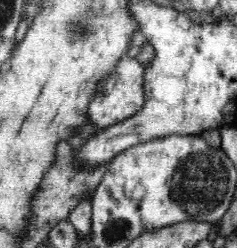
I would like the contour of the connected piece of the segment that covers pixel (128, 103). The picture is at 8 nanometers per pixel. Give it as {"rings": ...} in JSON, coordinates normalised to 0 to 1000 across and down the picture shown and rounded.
{"rings":[[[523,222],[494,246],[477,298],[422,343],[422,375],[405,375],[380,403],[380,431],[367,452],[376,496],[414,516],[451,516],[456,508],[523,488],[561,464],[612,419],[608,335],[608,258],[582,250],[574,234],[544,234]]]}

